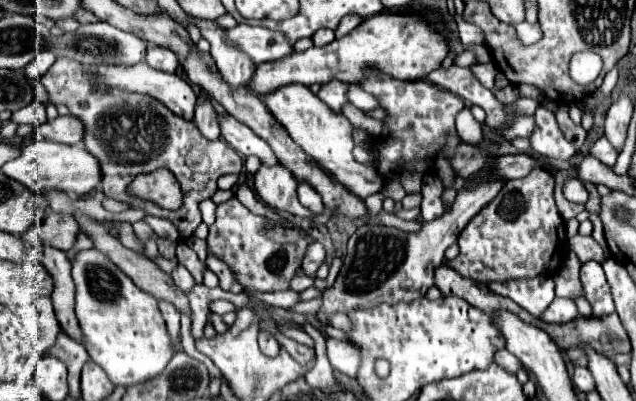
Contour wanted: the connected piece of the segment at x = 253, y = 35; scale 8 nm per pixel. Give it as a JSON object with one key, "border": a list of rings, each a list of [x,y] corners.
{"border":[[[236,24],[224,32],[224,40],[248,54],[254,64],[278,60],[292,52],[292,46],[286,46],[286,38],[282,38],[282,34],[274,34],[262,26]]]}

